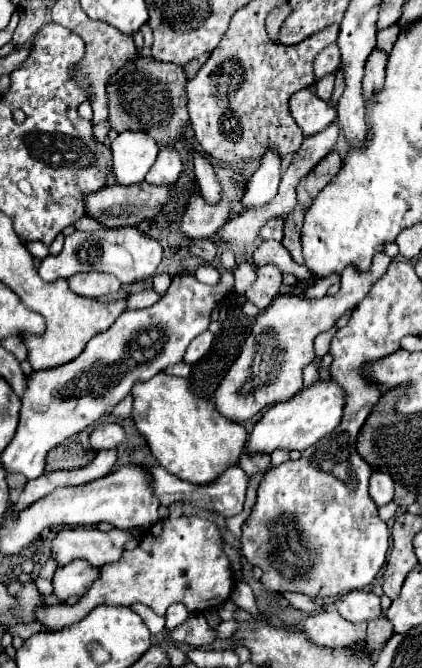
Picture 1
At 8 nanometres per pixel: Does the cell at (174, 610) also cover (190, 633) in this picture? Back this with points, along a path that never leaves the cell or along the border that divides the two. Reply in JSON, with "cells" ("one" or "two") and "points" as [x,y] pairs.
{"cells":"two","points":[[169,630],[175,629],[179,626],[183,626],[183,624],[188,620],[189,614]]}

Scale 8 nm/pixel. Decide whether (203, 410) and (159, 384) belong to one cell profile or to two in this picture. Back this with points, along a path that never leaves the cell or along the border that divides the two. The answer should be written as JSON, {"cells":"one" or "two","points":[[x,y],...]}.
{"cells":"one","points":[[203,409]]}

